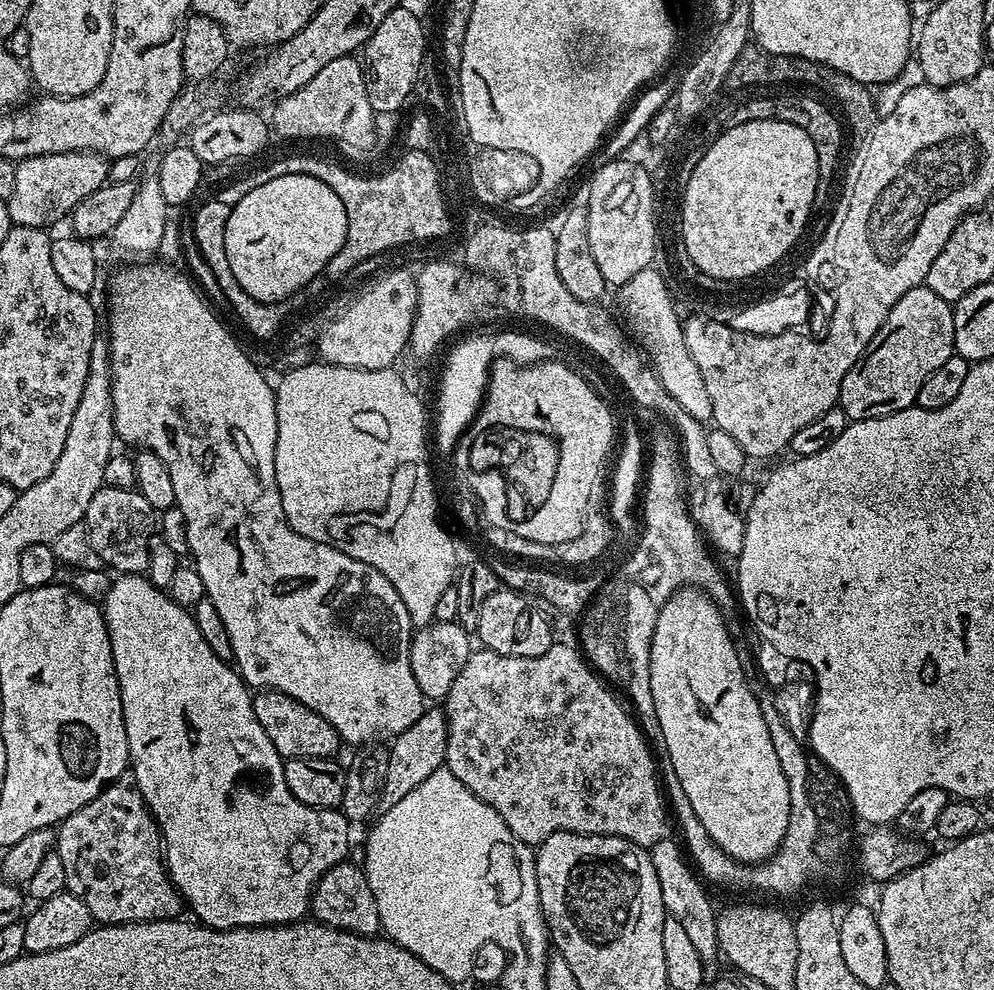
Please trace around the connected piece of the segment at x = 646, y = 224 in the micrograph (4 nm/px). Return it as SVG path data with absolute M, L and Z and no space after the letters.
M626 159L601 163L601 168L592 176L592 185L586 197L590 250L608 286L625 284L634 274L649 267L658 255L655 246L658 229L655 226L655 196L652 193L653 173Z

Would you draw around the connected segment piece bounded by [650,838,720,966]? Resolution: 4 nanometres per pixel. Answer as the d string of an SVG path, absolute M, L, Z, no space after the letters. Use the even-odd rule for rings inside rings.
M665 838L659 840L650 850L654 862L654 874L658 874L658 886L662 889L664 910L667 915L674 918L674 922L680 923L685 928L690 942L698 950L698 958L702 958L705 966L712 966L720 956L720 943L716 933L718 912L717 909L712 909L712 900L707 892L709 889L694 871L685 849L677 841L676 844L672 838Z

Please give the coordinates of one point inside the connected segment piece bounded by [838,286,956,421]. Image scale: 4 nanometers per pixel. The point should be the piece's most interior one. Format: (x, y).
(918, 335)

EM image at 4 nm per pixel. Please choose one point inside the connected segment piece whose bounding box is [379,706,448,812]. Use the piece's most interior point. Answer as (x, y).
(413, 755)

